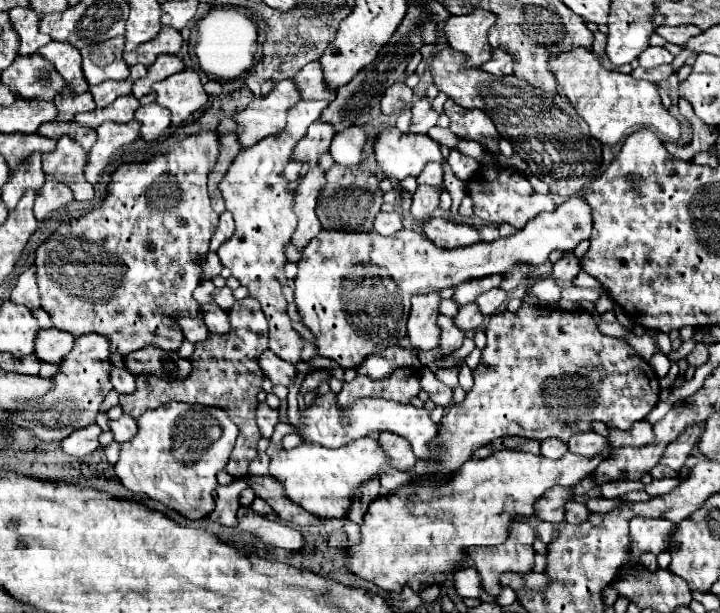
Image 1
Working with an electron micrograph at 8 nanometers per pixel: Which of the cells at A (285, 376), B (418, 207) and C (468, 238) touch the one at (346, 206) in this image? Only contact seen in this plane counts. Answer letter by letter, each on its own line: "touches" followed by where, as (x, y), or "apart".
A: apart
B: apart
C: apart

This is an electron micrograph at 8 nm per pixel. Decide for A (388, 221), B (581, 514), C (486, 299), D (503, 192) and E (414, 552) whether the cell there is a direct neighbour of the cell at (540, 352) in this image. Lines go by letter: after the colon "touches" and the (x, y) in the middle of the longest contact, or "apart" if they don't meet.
A: apart
B: apart
C: touches (495, 311)
D: apart
E: touches (450, 470)

